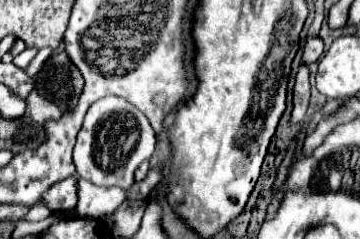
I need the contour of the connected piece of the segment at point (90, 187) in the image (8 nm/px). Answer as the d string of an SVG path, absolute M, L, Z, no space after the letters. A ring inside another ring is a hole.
M80 178L76 212L80 216L88 216L88 218L98 220L104 214L114 212L124 200L126 200L126 192L122 188L118 188L118 186L102 188L102 186L94 186L92 182Z

